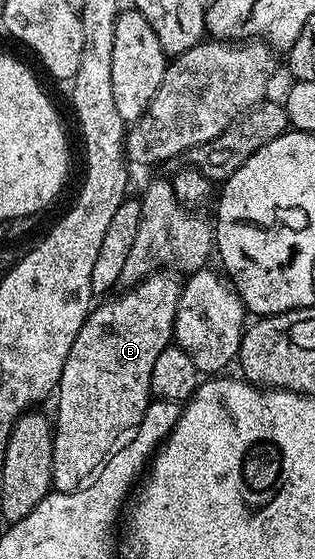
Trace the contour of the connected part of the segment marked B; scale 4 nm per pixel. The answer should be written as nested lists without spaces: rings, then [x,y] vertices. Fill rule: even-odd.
[[[159,272],[149,274],[143,282],[123,289],[123,294],[115,293],[93,307],[89,316],[84,320],[72,348],[68,352],[68,360],[64,360],[64,372],[58,381],[56,399],[58,398],[58,415],[53,415],[52,425],[54,428],[54,443],[52,444],[52,480],[54,490],[77,490],[93,475],[94,471],[127,441],[129,435],[133,434],[134,429],[140,424],[140,420],[146,415],[146,409],[150,406],[152,395],[150,392],[150,381],[152,380],[152,368],[156,365],[156,356],[164,352],[166,346],[171,345],[174,337],[174,321],[176,320],[176,304],[182,291],[179,279],[174,279],[175,275],[170,272]]]

